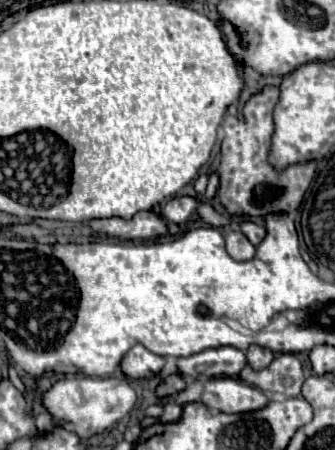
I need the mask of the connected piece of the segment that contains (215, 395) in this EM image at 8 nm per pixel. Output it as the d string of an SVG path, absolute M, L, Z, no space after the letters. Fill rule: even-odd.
M212 378L208 382L194 382L186 386L174 396L174 402L178 406L202 402L210 410L232 414L260 410L268 404L268 396L262 390L246 386L236 378Z

